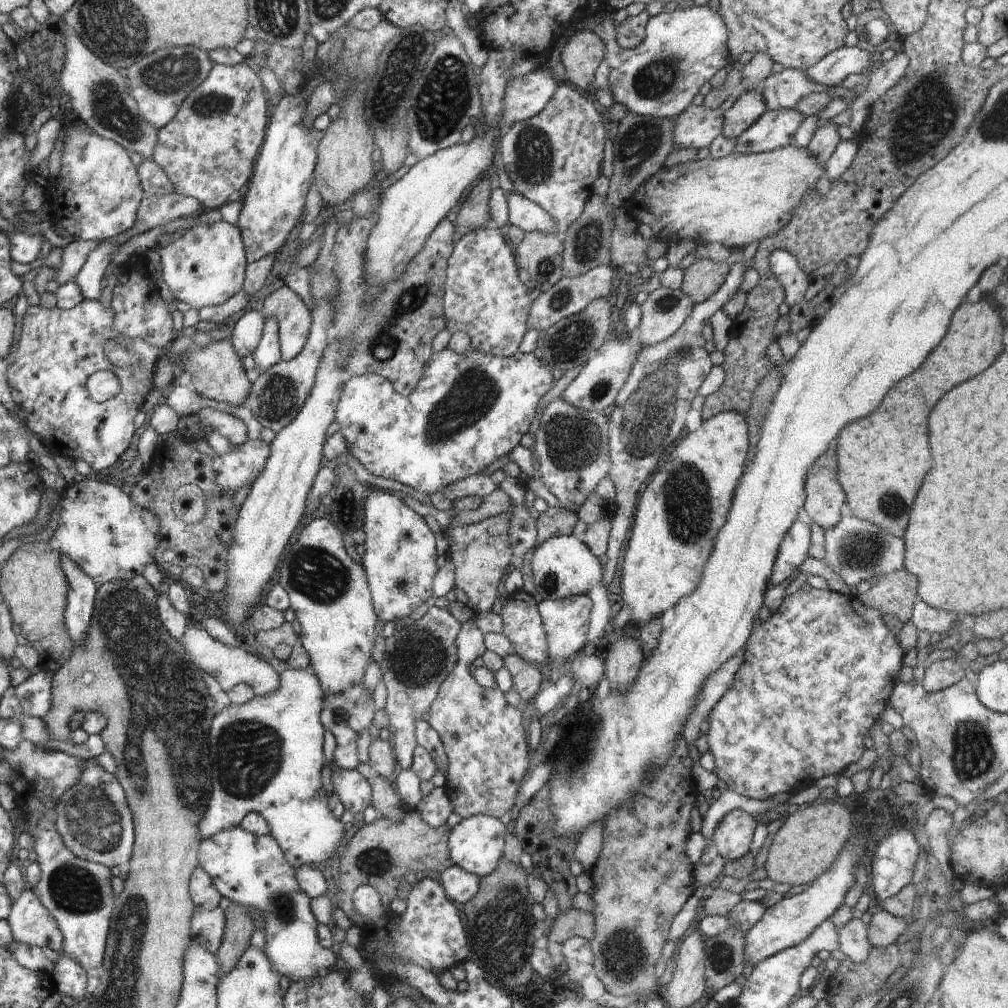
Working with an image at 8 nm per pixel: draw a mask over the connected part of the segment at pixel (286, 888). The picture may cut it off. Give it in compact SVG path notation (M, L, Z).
M242 827L217 832L199 844L197 864L210 876L212 884L230 902L250 910L260 910L264 916L264 952L271 965L293 982L318 976L318 968L332 969L338 954L320 946L317 937L319 922L312 914L311 898L302 892L295 868L286 862L284 853L274 838L255 835Z

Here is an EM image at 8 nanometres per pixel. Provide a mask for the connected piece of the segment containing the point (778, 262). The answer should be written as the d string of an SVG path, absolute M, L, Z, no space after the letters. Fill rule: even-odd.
M777 250L769 256L769 263L783 286L786 304L792 308L804 301L804 294L811 281L802 272L796 257L786 251Z

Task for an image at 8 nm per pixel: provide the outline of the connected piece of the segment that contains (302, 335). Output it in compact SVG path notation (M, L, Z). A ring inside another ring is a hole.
M286 285L266 297L263 304L263 317L277 317L281 357L292 360L304 348L311 329L308 304Z

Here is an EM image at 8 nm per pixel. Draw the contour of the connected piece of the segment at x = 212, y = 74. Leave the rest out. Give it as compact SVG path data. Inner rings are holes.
M215 63L212 70L208 73L206 80L204 80L202 84L199 84L191 93L187 94L187 97L179 106L177 113L160 128L160 130L158 130L158 144L155 146L153 152L154 162L168 175L176 193L196 198L196 200L201 202L203 208L207 210L219 209L224 204L228 203L227 198L232 192L236 192L236 190L238 192L243 192L245 190L246 184L248 184L254 168L255 158L258 156L258 151L262 146L262 141L264 140L269 121L266 116L266 110L268 110L270 104L266 101L264 90L265 88L262 86L262 82L260 81L257 72L245 63L232 66L224 66L223 64Z

